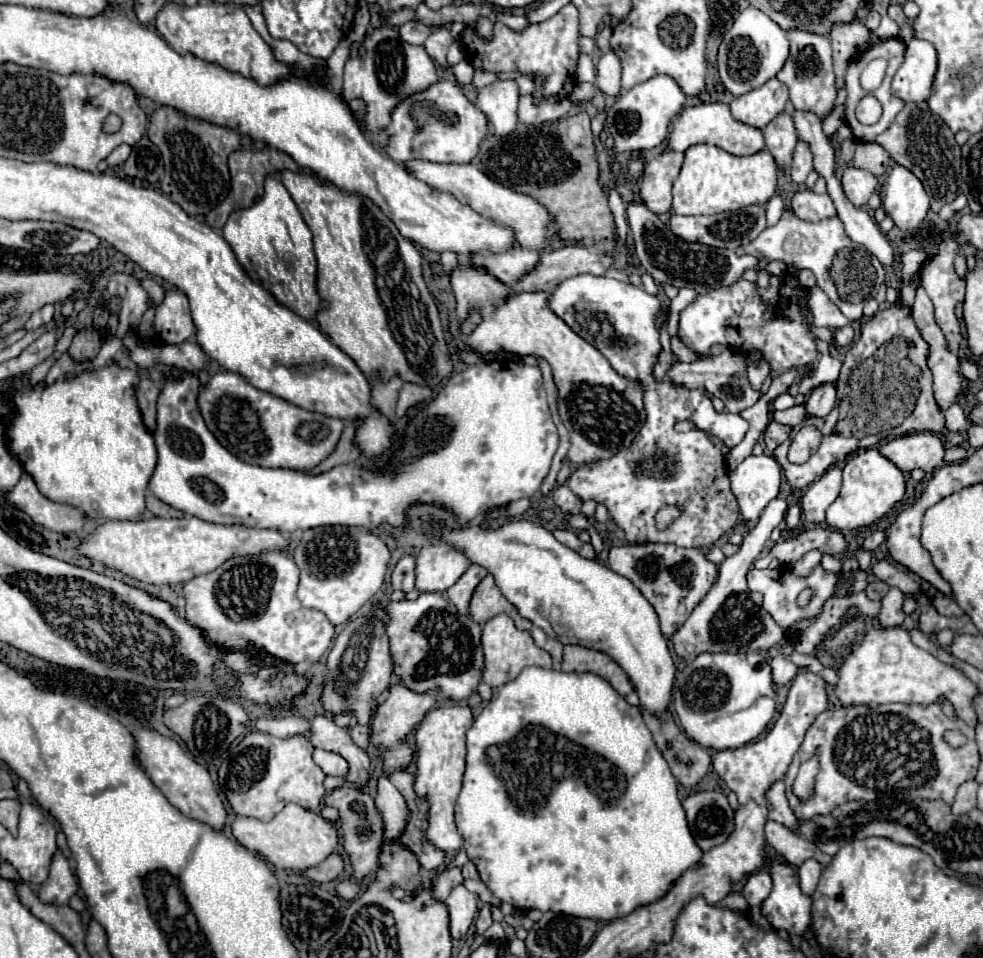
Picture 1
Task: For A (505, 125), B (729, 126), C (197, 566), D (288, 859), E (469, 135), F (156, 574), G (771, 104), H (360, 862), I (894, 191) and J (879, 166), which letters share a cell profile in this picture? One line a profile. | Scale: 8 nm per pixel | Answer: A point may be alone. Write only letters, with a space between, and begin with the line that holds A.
A
B
C F
D
E
G
H
I
J

